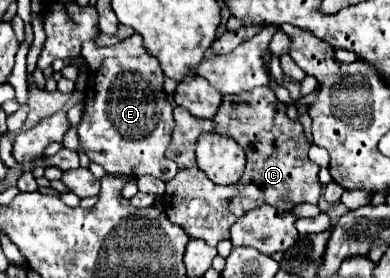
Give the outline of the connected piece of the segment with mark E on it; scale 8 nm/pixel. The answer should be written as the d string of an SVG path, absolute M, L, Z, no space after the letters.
M133 33L111 47L99 47L97 43L83 45L81 55L89 65L89 87L85 89L85 111L77 129L79 149L87 153L91 163L101 165L107 173L129 177L153 175L165 183L171 181L177 173L177 165L165 157L165 149L171 143L175 127L173 109L169 101L157 103L147 95L165 91L161 67L155 57L145 53L141 35Z

